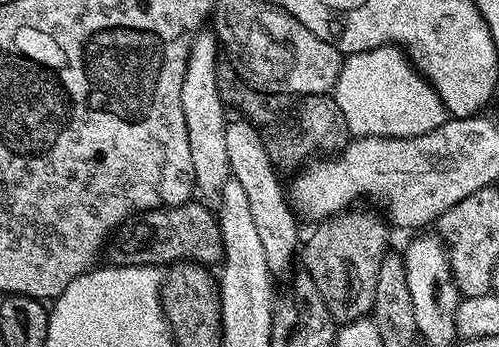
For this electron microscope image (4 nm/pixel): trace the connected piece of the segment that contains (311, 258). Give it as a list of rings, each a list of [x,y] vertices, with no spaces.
[[[359,209],[338,211],[336,215],[331,215],[328,219],[316,222],[314,224],[315,232],[308,239],[306,236],[301,247],[302,270],[317,285],[318,292],[321,293],[326,307],[335,321],[341,325],[366,318],[372,312],[379,269],[382,267],[384,256],[389,251],[389,248],[387,248],[388,220],[382,214],[379,216],[375,211],[355,210]]]

